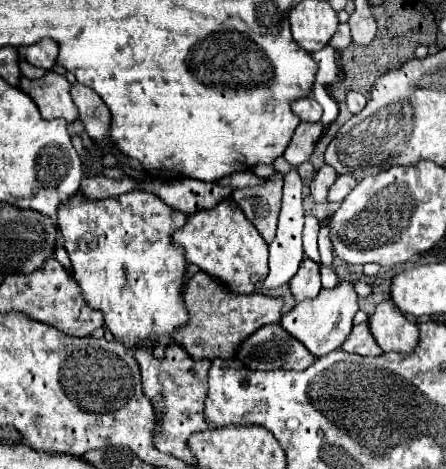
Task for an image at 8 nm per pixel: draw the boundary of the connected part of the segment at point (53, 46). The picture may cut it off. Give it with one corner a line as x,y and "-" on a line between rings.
43,38
43,40
39,40
39,42
31,44
31,46
19,48
17,52
19,52
19,58
27,60
31,66
51,70
55,66
59,44
55,40
51,40
51,38

